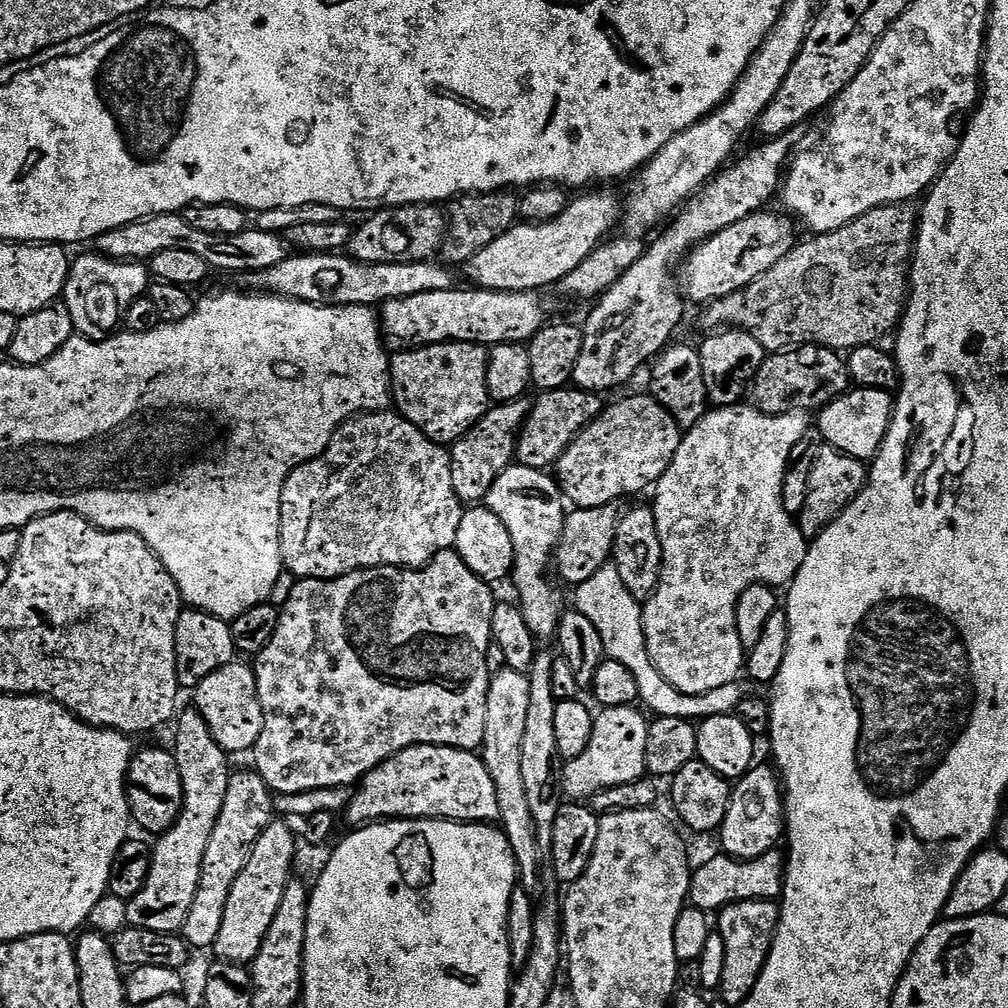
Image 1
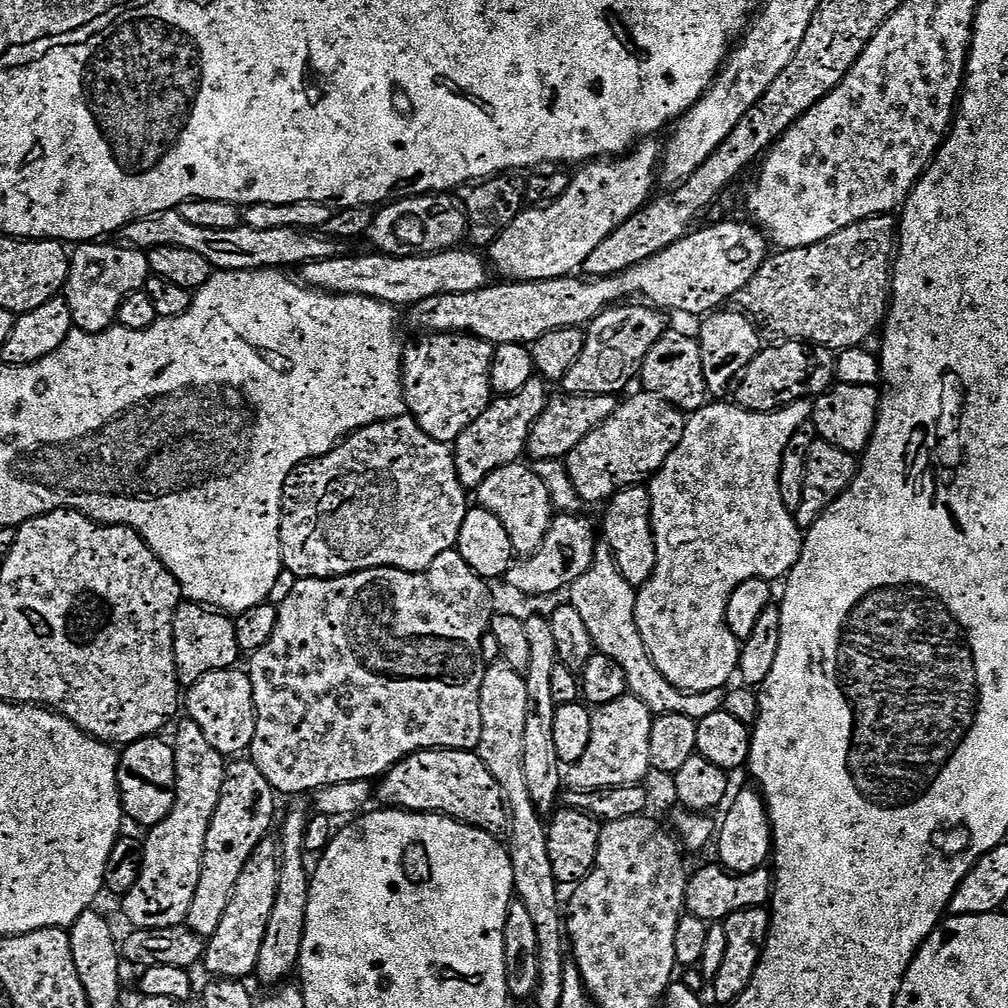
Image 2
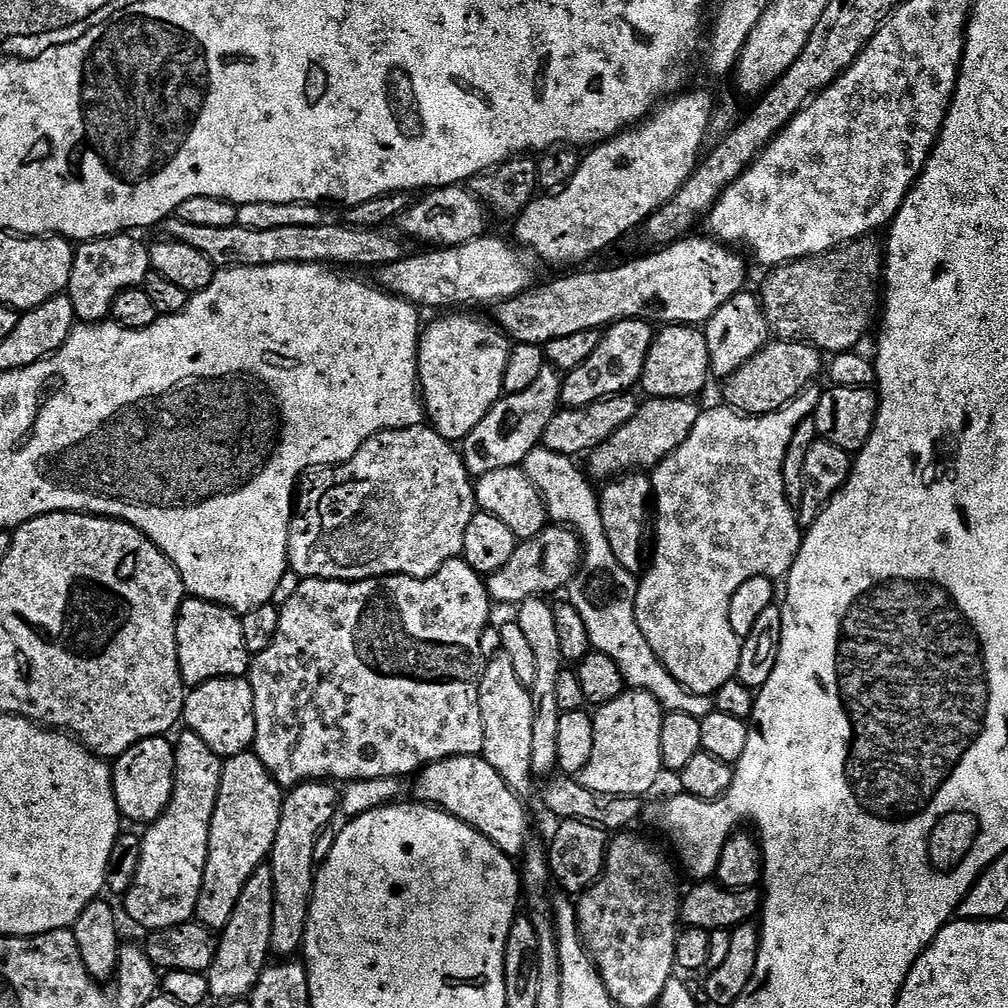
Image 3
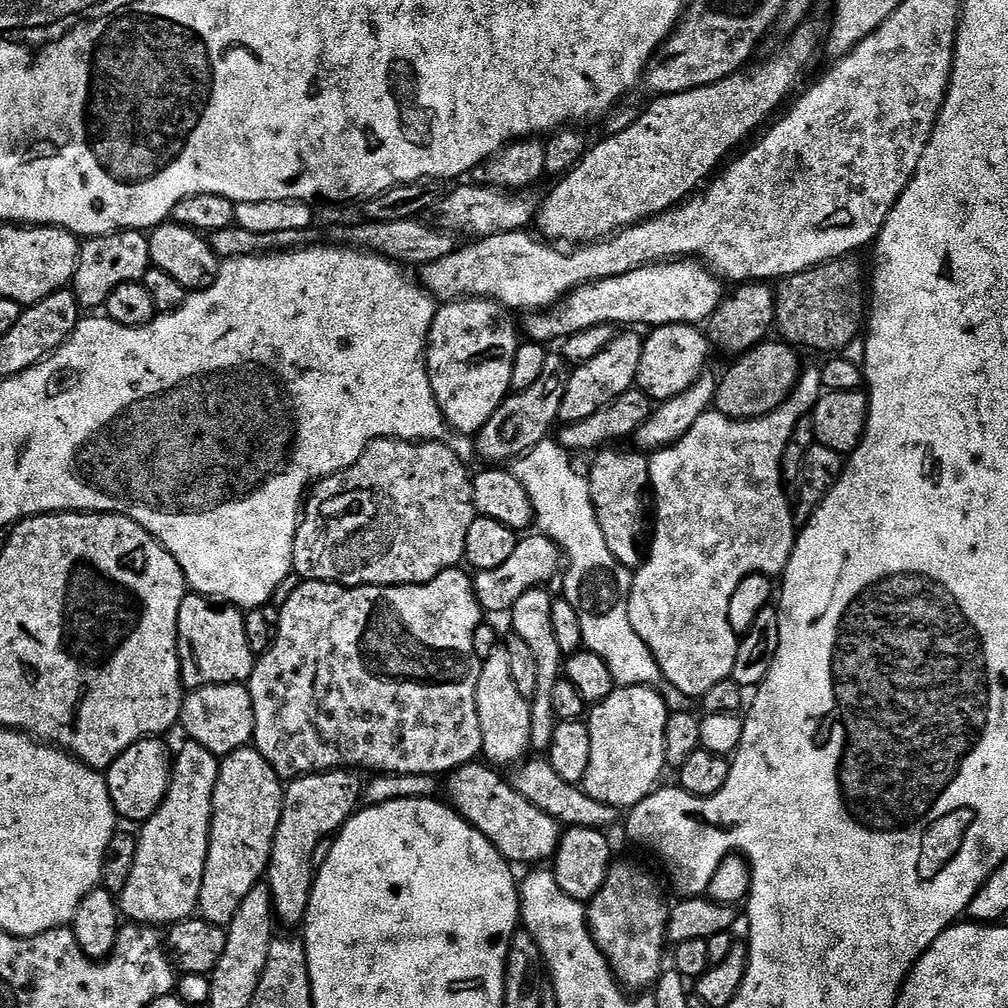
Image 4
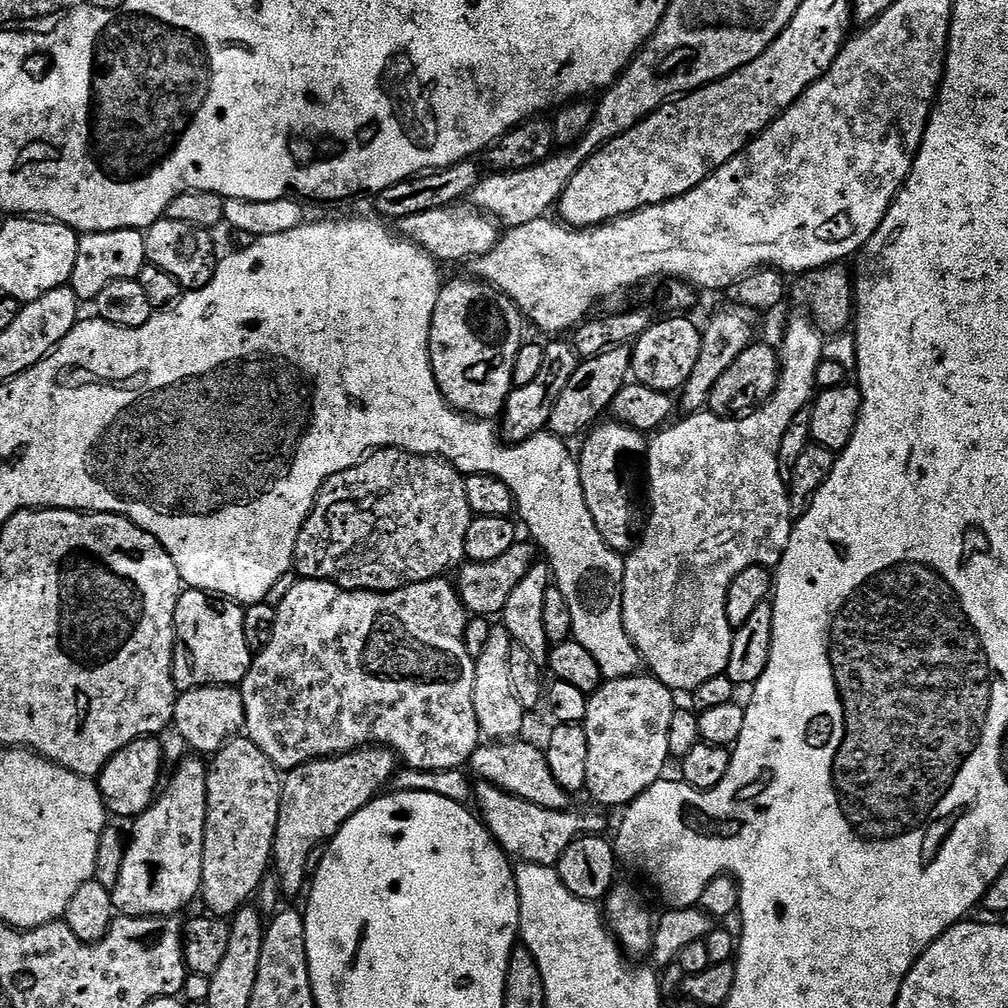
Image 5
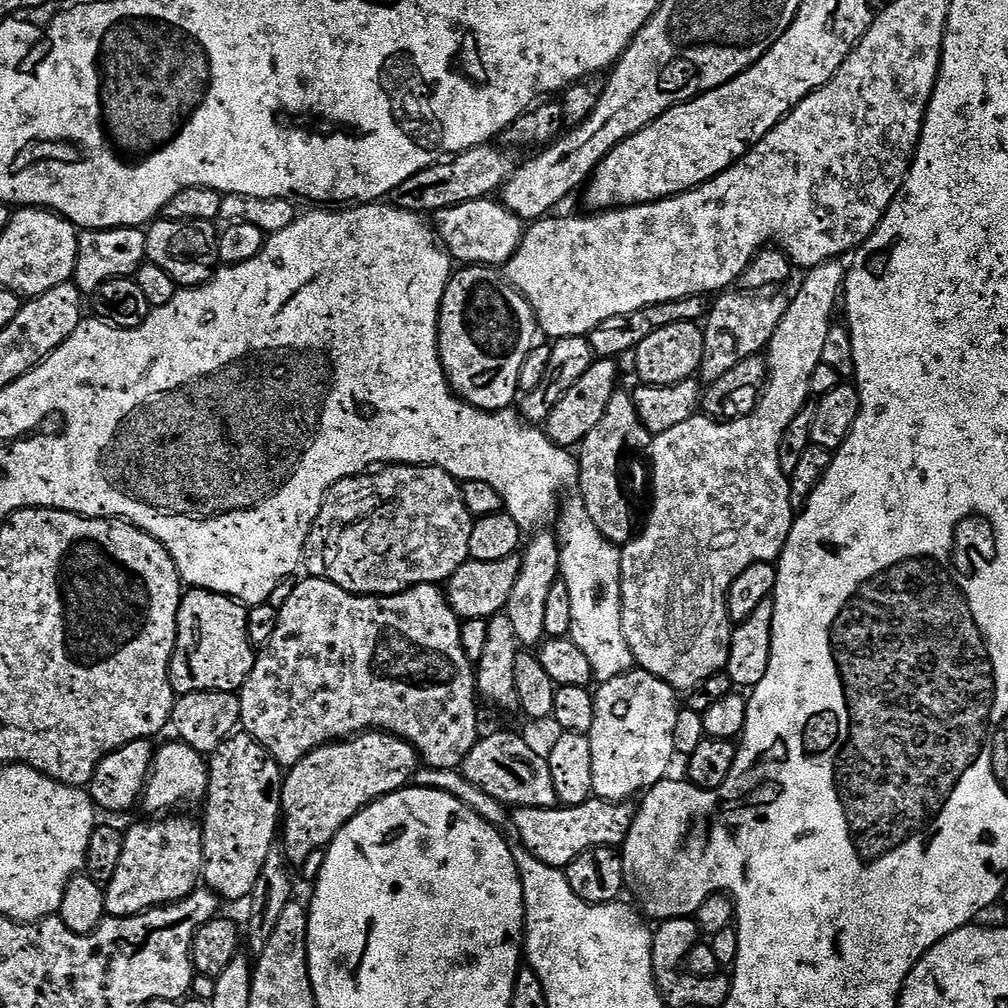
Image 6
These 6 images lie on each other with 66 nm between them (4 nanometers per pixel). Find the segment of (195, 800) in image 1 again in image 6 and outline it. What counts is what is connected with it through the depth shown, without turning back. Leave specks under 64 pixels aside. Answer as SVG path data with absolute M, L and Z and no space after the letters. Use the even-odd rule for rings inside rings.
M184 814L157 819L157 824L136 824L124 832L122 859L104 894L108 916L136 916L161 904L174 904L196 891L204 871L204 833L197 821L180 815Z

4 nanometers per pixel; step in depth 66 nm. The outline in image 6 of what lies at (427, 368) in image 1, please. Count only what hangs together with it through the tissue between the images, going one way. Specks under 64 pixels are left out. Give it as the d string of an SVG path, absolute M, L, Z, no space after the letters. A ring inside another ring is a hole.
M464 266L453 271L440 303L436 346L439 349L444 377L461 400L473 404L475 408L481 408L483 412L503 412L511 409L518 400L520 370L524 359L534 347L532 339L535 336L538 336L538 325L532 315L531 306L519 292L515 292L508 285L507 280L495 267Z

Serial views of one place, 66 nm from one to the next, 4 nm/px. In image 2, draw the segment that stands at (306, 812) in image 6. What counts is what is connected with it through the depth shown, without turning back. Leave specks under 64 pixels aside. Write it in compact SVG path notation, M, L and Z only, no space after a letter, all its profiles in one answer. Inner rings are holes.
M292 812L284 820L284 840L282 839L282 859L280 862L280 882L278 898L274 904L274 914L270 916L270 926L266 926L266 942L262 944L262 954L258 960L255 975L264 984L280 986L297 971L302 954L302 938L306 930L306 906L310 902L309 869L304 869L304 832L309 817L300 812Z

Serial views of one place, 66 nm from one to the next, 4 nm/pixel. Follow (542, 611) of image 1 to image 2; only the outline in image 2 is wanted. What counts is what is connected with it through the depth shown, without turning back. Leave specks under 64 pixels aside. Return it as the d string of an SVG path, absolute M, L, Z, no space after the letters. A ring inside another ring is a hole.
M524 462L507 464L504 468L500 468L494 474L486 477L479 486L478 495L480 495L480 500L478 500L479 507L490 510L499 518L502 526L506 526L506 534L510 534L510 542L517 553L531 554L538 551L552 525L554 503L546 482L542 482L542 478L536 472L535 467L528 465L527 468Z

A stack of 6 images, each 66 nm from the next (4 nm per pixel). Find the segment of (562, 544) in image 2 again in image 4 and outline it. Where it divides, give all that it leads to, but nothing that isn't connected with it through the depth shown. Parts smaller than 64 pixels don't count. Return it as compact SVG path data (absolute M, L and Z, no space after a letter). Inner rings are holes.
M524 534L517 539L514 554L510 554L510 558L502 562L502 566L494 566L494 570L482 570L475 573L472 585L480 607L485 613L507 613L528 588L547 585L549 583L547 580L552 580L555 576L557 579L562 568L562 553L559 546L549 536L528 535L532 534Z

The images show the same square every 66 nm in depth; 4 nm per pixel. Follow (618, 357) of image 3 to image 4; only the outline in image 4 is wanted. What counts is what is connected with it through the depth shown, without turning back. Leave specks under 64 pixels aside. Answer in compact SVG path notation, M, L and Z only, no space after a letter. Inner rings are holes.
M621 331L606 346L606 350L602 350L602 354L594 354L590 362L577 364L571 369L568 389L560 407L560 420L564 424L573 424L590 418L594 410L606 406L611 400L618 398L618 394L622 394L627 388L635 385L638 362L642 362L642 346L644 345L644 336L636 332L639 331Z

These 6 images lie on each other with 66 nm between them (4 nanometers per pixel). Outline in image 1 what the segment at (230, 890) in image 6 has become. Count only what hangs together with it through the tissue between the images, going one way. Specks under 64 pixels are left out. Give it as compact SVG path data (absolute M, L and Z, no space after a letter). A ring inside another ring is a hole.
M255 770L233 771L228 778L226 798L222 801L222 814L218 814L218 822L214 822L214 834L210 834L210 846L206 846L206 854L202 858L198 894L194 894L190 914L182 929L184 939L193 949L211 949L215 945L218 930L222 930L222 914L226 914L230 886L234 886L234 878L242 874L254 842L258 842L262 830L266 830L273 819L274 793L260 773Z

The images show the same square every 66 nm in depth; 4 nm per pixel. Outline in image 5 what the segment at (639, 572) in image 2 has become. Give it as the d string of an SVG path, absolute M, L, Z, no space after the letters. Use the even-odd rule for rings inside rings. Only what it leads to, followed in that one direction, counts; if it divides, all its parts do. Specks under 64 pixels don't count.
M600 422L595 425L583 437L584 445L578 448L578 463L580 465L580 477L582 478L582 494L586 498L586 507L590 510L590 515L594 518L594 526L598 526L598 534L606 542L606 546L613 548L615 552L627 554L634 547L634 536L632 540L632 496L628 493L628 484L624 481L624 476L620 473L620 463L624 456L643 457L646 452L645 433L634 430L629 424L611 422L604 424Z

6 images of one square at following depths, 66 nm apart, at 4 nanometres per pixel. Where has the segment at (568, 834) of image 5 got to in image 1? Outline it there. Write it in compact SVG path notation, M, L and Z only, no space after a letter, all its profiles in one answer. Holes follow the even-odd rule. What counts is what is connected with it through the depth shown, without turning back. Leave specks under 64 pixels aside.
M415 744L406 750L402 750L398 754L394 754L390 758L386 758L386 762L382 762L374 770L370 770L364 776L364 779L355 785L354 791L351 793L348 806L346 809L346 817L352 823L352 826L363 826L365 824L374 824L386 820L458 820L461 822L475 822L478 824L486 824L496 822L500 819L500 807L498 806L498 790L494 788L494 778L490 778L490 770L486 770L483 759L475 751L465 750L463 748L448 748L445 744Z

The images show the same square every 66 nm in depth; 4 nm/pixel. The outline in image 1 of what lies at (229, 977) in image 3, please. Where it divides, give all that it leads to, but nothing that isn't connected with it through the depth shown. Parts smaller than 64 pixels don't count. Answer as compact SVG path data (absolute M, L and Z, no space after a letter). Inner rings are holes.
M276 818L266 826L266 830L262 830L258 842L254 842L242 874L238 874L238 878L234 878L234 886L230 886L230 898L226 898L226 914L222 914L222 930L218 930L214 945L214 952L220 955L217 957L221 961L248 966L256 959L258 950L262 950L270 922L274 922L274 914L278 914L278 906L282 906L282 898L293 879L296 836L288 824L291 823Z

